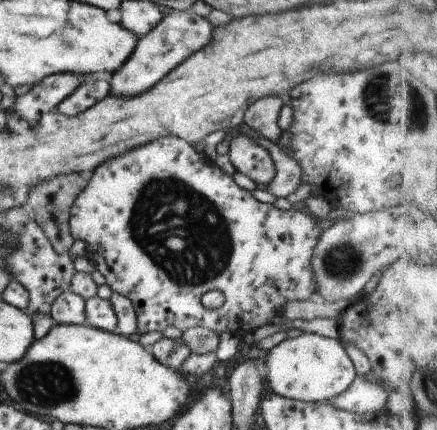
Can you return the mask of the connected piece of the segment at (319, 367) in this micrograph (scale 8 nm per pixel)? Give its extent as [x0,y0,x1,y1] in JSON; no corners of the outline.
[264,334,356,403]

